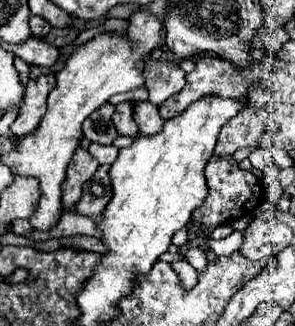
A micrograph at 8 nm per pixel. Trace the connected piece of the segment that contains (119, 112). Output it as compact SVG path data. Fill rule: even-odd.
M123 102L115 108L115 114L113 114L113 124L117 128L117 132L121 136L129 136L129 138L135 138L139 128L133 120L133 104L131 102Z

